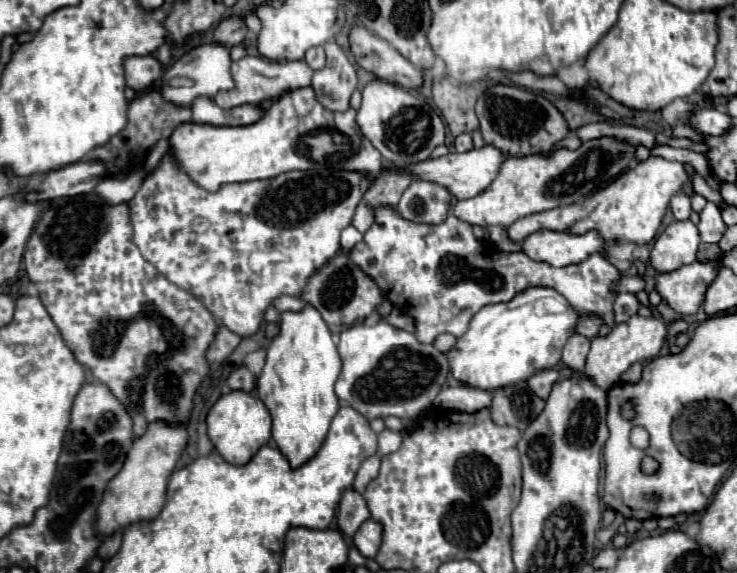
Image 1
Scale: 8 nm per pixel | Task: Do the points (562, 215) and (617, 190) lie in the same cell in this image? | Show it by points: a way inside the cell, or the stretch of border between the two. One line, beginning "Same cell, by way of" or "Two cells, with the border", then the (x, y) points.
Same cell, by way of (589, 206)

